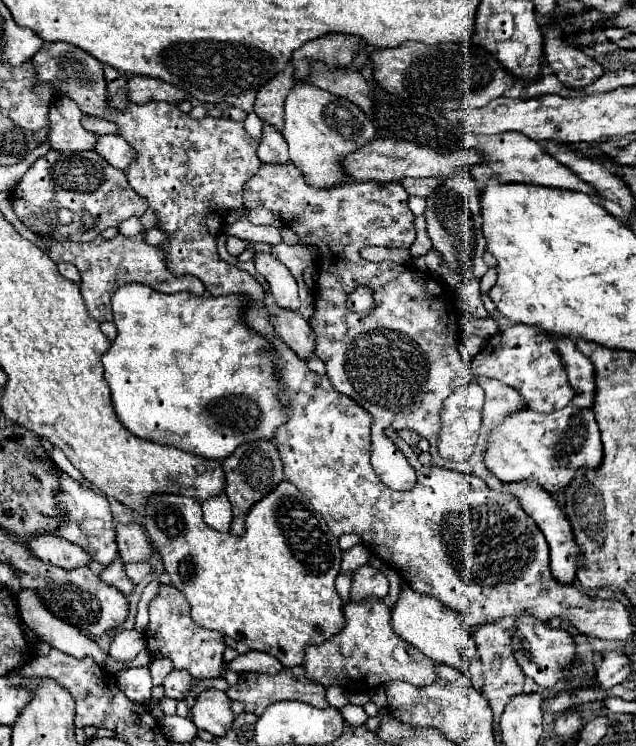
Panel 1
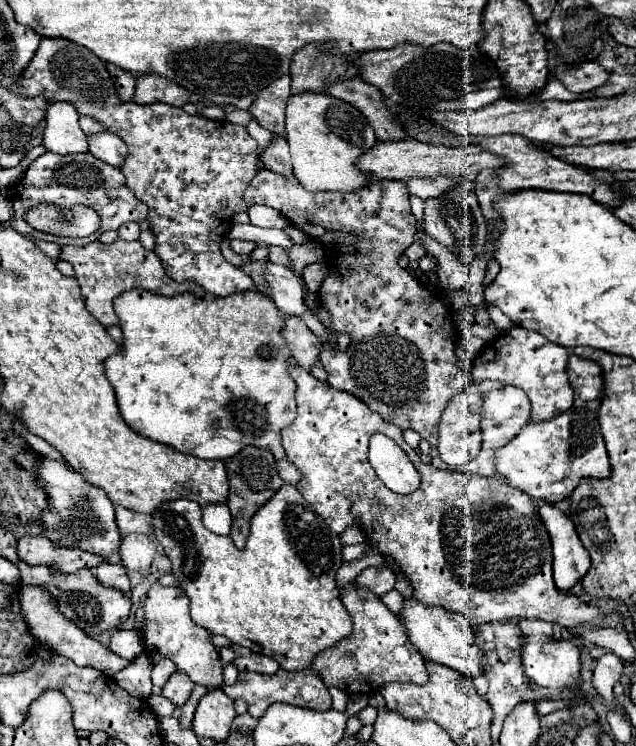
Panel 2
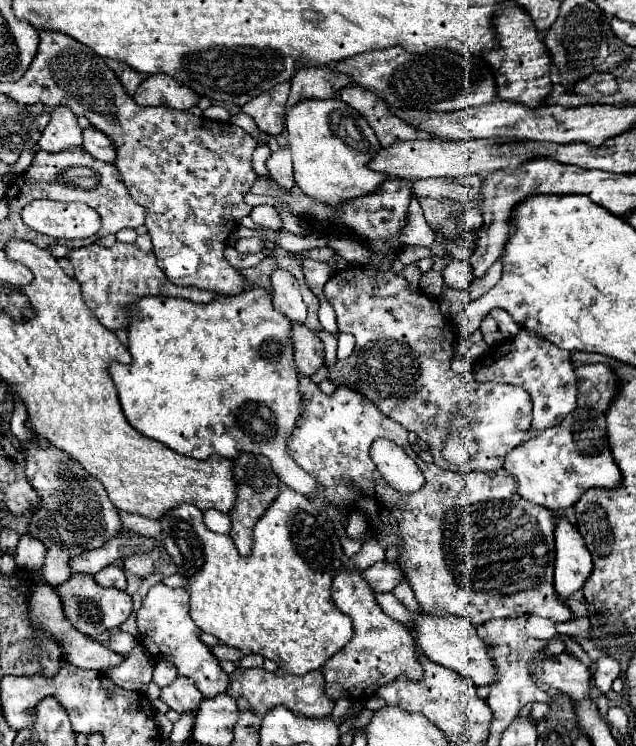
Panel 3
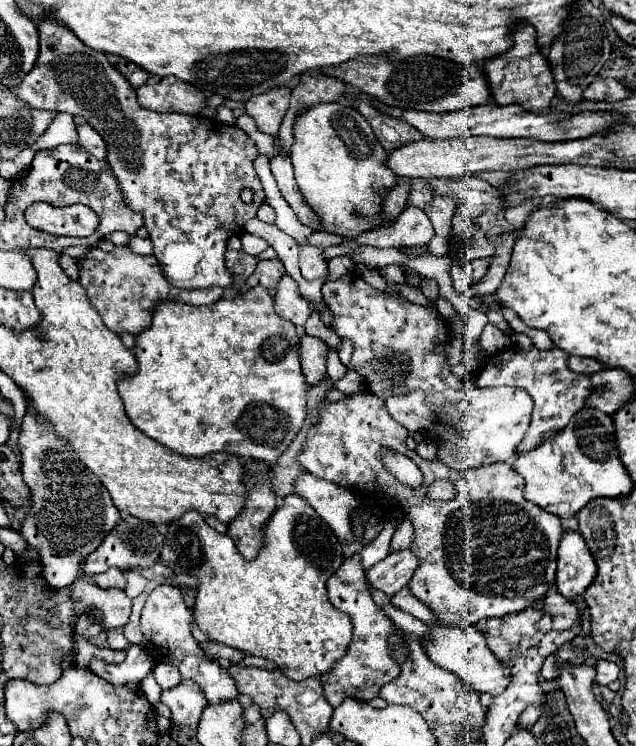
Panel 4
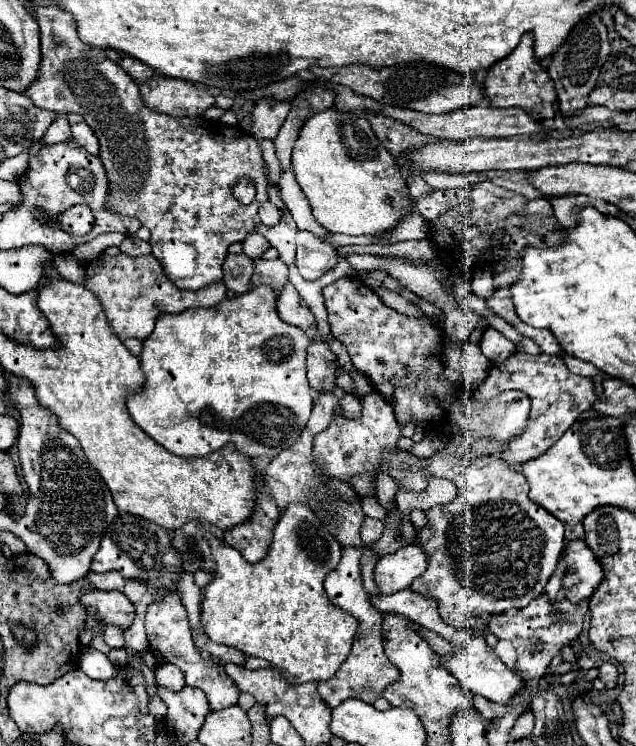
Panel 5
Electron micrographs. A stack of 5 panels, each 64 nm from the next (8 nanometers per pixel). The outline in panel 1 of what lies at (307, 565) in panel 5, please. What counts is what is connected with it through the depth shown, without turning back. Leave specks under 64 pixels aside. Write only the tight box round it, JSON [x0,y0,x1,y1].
[144,482,346,668]

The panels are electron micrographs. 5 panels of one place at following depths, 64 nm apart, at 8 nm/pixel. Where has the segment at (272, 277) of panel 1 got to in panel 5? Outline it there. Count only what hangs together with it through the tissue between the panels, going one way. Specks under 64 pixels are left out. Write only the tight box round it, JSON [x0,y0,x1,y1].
[278,284,316,330]

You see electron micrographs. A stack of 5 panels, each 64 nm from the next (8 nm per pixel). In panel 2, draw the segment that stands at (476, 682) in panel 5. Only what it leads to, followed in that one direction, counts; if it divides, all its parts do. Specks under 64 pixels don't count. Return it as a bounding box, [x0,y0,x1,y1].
[400,600,484,678]

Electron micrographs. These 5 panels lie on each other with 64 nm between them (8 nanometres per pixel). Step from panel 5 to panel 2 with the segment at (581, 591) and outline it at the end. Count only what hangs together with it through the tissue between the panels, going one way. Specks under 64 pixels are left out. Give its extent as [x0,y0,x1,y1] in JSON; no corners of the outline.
[534,500,590,592]

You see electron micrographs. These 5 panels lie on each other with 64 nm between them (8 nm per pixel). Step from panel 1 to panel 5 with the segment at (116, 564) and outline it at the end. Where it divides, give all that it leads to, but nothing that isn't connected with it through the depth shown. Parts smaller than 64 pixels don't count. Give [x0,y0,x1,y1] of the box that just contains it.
[86,572,124,590]

